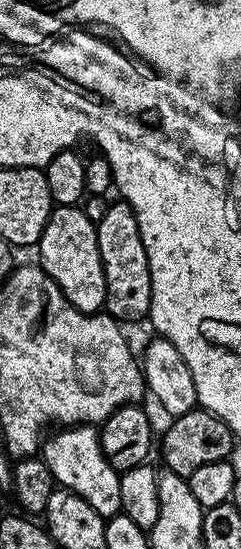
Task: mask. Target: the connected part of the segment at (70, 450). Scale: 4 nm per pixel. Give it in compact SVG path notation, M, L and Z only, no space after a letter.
M93 424L71 426L54 434L57 435L53 438L51 462L54 467L59 468L60 485L83 496L83 500L87 500L87 504L91 504L91 508L95 508L95 512L99 512L103 519L108 520L122 513L119 496L121 474L109 463L103 452L98 427Z

